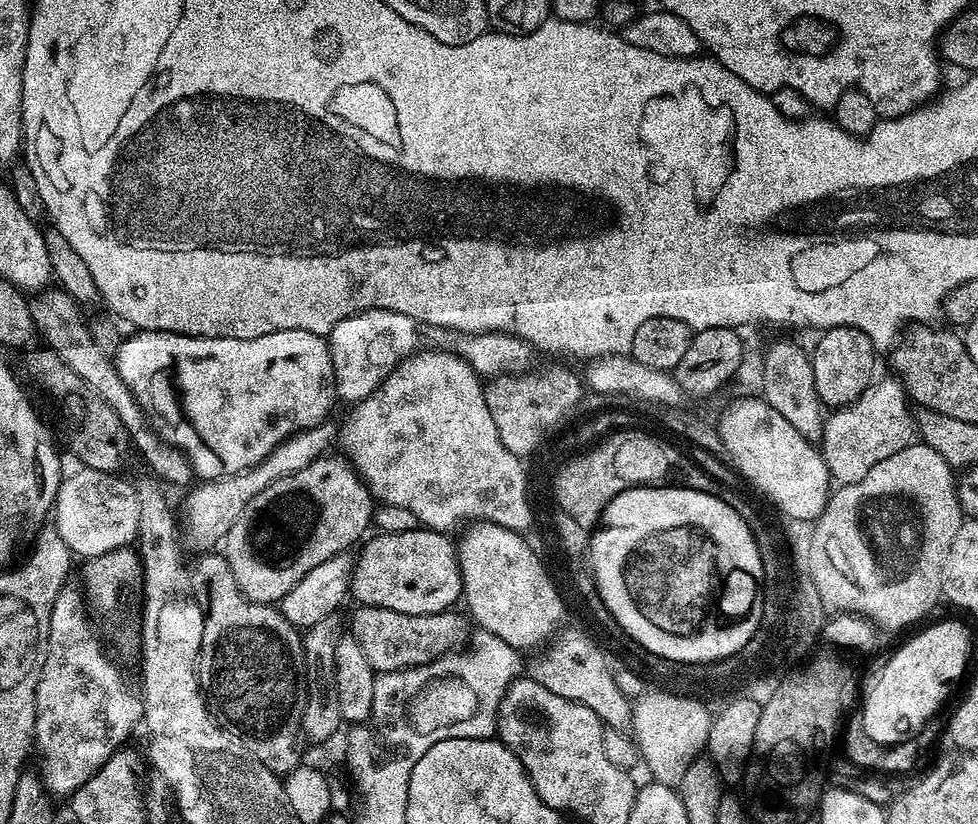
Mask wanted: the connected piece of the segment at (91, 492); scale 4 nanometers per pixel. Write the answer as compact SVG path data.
M81 467L79 471L74 473L73 476L65 475L60 481L60 489L54 505L56 533L77 557L91 558L106 554L115 548L129 547L137 539L139 530L139 508L135 487L131 483L128 485L122 478L124 476L120 474L99 472L87 467Z

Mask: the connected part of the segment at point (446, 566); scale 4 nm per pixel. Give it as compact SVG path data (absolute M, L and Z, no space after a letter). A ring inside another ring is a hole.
M417 526L409 532L380 532L373 540L365 539L359 549L360 557L355 557L352 566L351 599L356 599L357 605L388 607L390 610L410 615L449 611L456 598L458 600L457 593L461 591L463 579L457 560L457 545L452 540L448 541L448 538L443 532Z

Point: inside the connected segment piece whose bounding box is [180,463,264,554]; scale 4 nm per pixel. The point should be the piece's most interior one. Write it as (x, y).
(209, 511)

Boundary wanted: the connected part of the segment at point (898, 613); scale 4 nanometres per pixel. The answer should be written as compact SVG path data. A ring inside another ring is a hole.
M913 442L908 444L898 454L890 454L886 462L878 462L862 482L854 482L837 487L829 495L828 505L822 510L822 514L817 516L810 528L810 535L806 540L808 548L808 570L806 576L812 580L814 586L821 596L821 601L825 609L836 614L859 614L867 618L873 625L884 628L904 628L907 624L912 624L915 620L920 620L936 603L941 603L944 583L942 574L944 573L944 563L950 554L950 546L954 542L954 534L958 534L962 523L962 511L959 504L959 494L957 492L957 477L952 477L954 468L948 464L947 459L923 442Z

